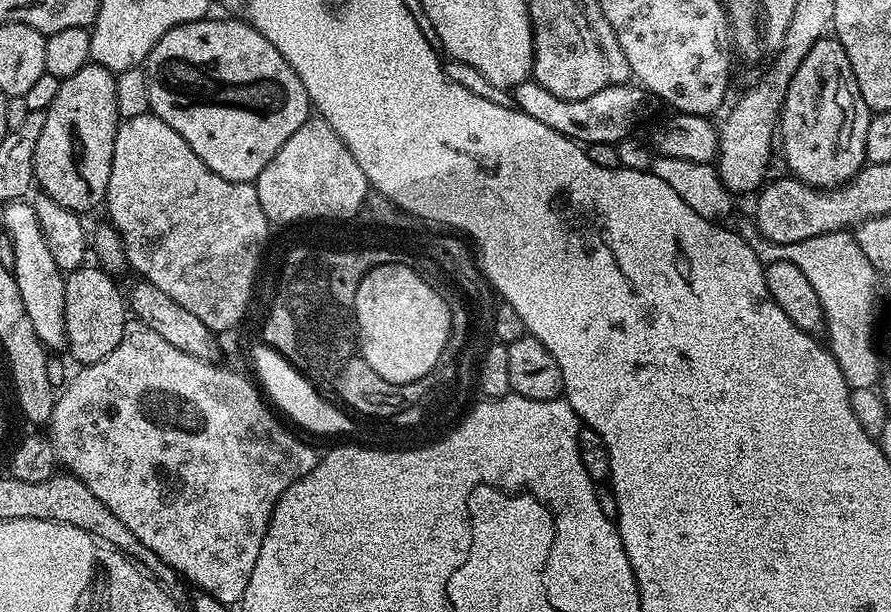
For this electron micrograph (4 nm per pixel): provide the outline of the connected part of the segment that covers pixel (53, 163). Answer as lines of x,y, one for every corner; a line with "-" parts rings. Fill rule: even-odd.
89,62
78,70
78,74
70,74
70,78
60,81
58,94
54,94
54,102
46,110
46,122
42,126
42,134
38,134
38,146
34,146
35,183
40,184
39,191
43,195
54,198
58,206
71,212
87,214
91,208
105,203
110,182
110,166
114,158
114,138
120,129
121,118
118,114
118,94
116,78
110,69
100,64

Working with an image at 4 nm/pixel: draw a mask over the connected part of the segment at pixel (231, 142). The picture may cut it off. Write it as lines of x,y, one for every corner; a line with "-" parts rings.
235,18
192,21
172,28
153,47
146,61
151,115
174,126
182,138
218,174
227,180
254,182
262,170
286,146
286,138
310,119
310,101
298,74
274,50
272,43
258,30

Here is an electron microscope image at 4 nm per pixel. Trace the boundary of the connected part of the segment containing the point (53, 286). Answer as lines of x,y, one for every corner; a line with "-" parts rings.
21,198
3,205
4,228
8,231
6,240
12,244
13,266
12,277
16,279
18,290
22,294
22,306
26,306
26,315
34,322
34,334
43,342
45,349
63,349
68,343
66,338
66,294
64,293
65,273
54,262
46,238
42,238
42,226
38,214
34,214
31,203

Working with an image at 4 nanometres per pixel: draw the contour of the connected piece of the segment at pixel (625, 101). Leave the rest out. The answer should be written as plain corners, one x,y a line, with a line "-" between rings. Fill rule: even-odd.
527,80
512,90
514,95
513,103
520,112
529,114
530,118
535,118
538,122
545,123
552,130
556,130
566,137
582,144
616,144
622,138
631,135
635,131
635,124
641,118
646,106
647,91
636,84
616,85
609,84
598,90
586,99
564,99
555,97
550,90
545,90
542,86
533,80

